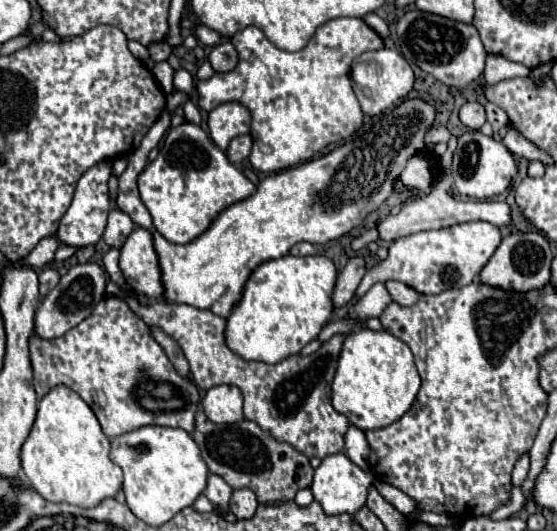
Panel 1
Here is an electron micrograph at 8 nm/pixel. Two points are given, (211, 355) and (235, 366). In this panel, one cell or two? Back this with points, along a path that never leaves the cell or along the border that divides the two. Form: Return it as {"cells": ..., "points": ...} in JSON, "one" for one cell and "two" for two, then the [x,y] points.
{"cells":"one","points":[[230,360]]}

